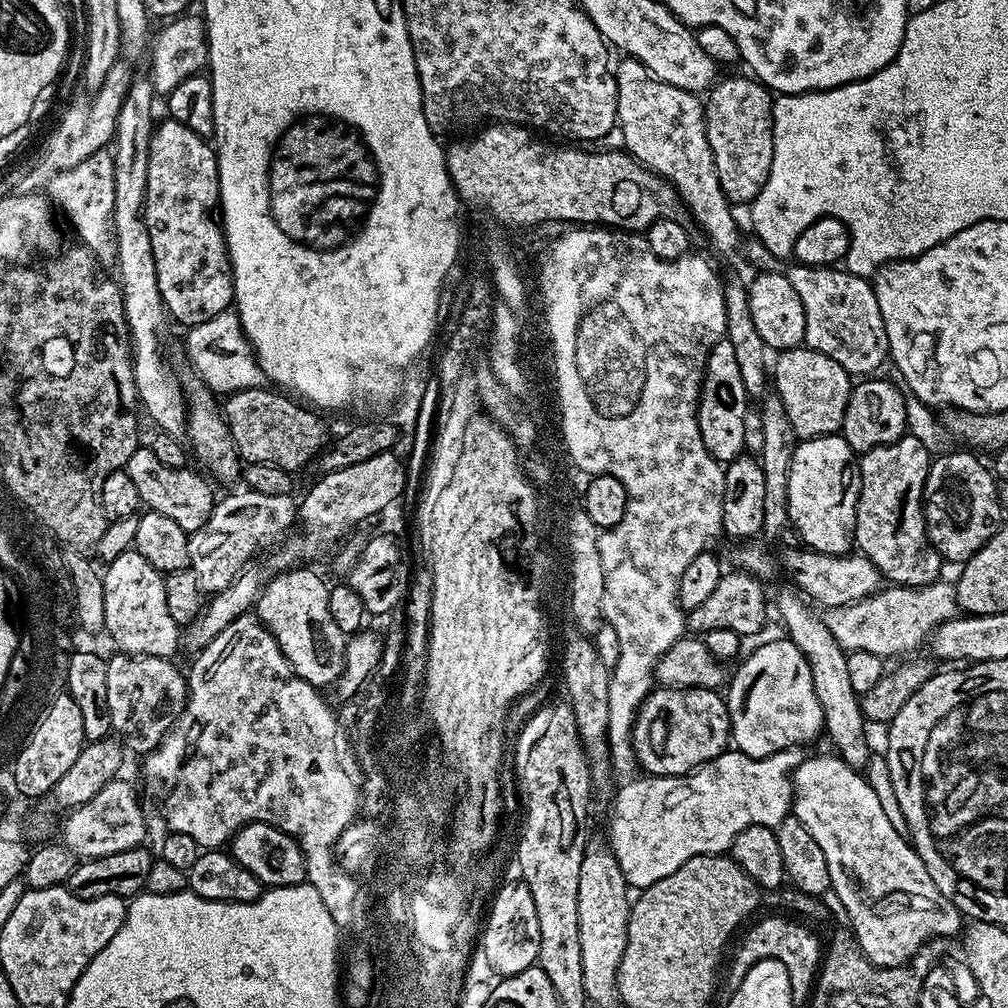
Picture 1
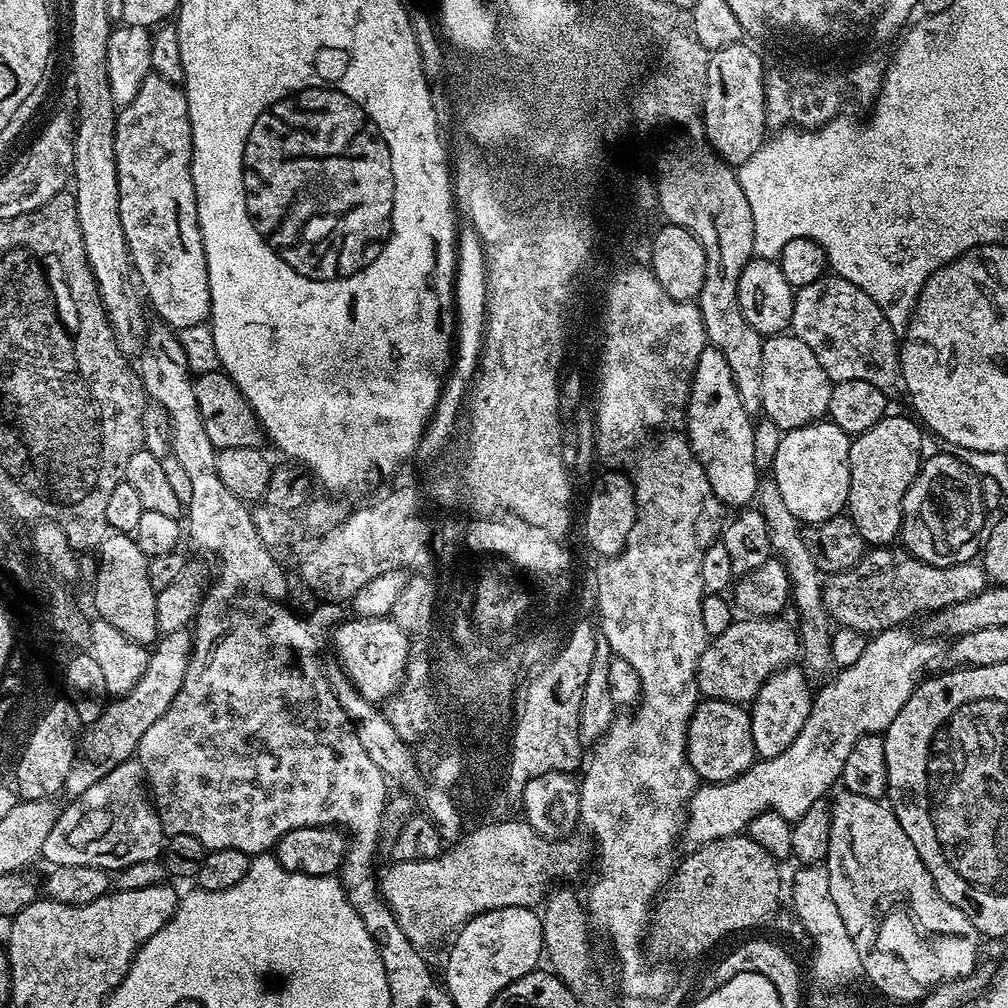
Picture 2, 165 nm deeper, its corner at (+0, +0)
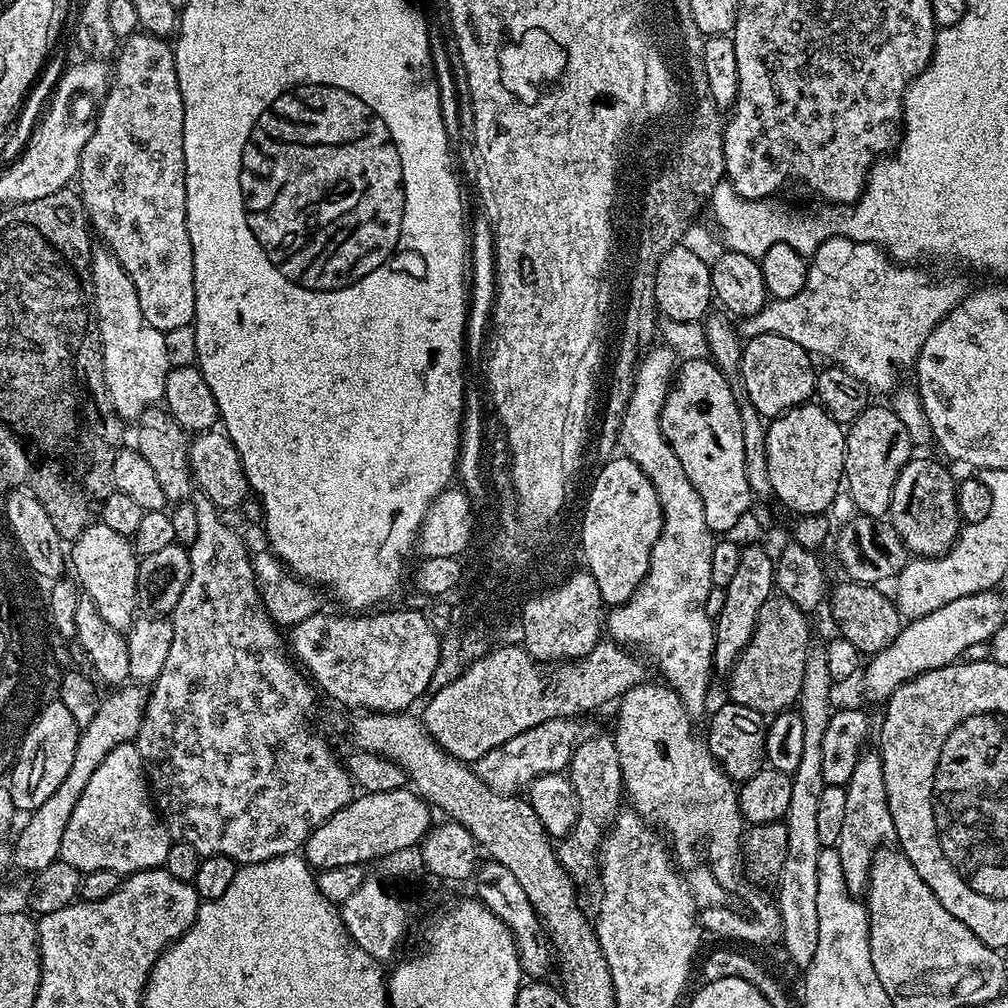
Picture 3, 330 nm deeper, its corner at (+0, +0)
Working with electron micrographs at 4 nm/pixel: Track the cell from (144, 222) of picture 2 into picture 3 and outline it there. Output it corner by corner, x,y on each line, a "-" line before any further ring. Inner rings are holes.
137,31
127,37
114,60
114,75
108,88
108,95
99,105
100,117
95,117
95,126
90,140
81,150
80,169
78,175
78,191
84,204
84,215
88,217
91,231
101,236
103,247
113,252
122,262
126,274
130,274
130,282
134,282
134,290
138,290
138,306
142,306
142,314
146,314
146,322
159,332
187,328
196,319
196,295
194,294
194,250
190,242
190,230
186,218
186,162
184,161
184,107
182,94
178,86
176,73
176,53
173,45
163,36
150,36
147,32

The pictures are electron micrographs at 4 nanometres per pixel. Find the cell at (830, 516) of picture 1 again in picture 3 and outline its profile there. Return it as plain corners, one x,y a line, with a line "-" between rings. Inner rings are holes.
819,403
801,404
799,408
791,408
788,412
775,417
768,424
768,469
772,483
772,496
780,499
796,514
827,513
836,491
841,491
844,480
844,437
845,429
837,424
826,409

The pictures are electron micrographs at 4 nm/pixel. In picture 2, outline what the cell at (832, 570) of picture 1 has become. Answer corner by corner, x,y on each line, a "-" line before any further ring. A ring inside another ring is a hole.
896,547
869,549
850,570
831,573
825,579
823,604
833,623
872,636
907,623
906,620
920,612
934,614
946,606
968,601
988,586
983,567
975,561
940,568
922,562
907,549

